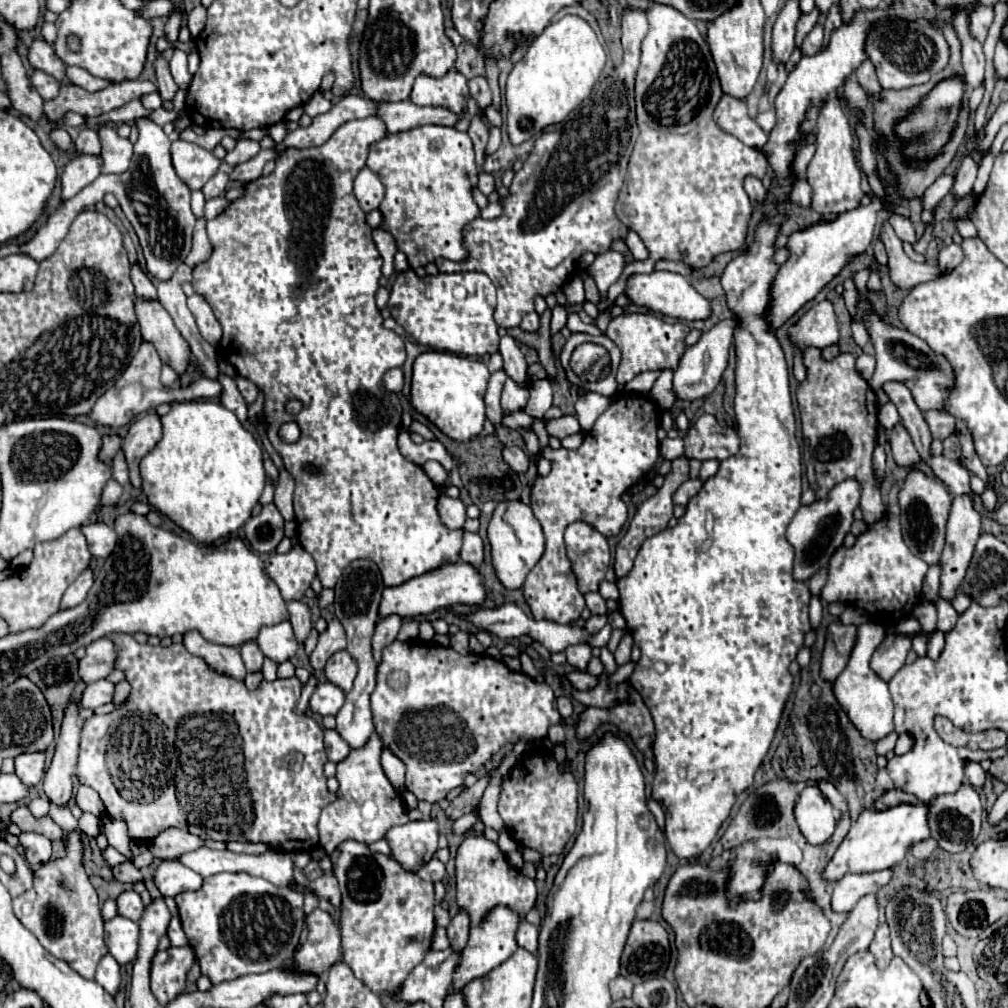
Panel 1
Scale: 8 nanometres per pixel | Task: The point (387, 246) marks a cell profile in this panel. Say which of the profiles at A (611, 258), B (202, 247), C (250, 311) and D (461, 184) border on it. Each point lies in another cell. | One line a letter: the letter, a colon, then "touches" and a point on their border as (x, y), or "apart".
A: apart
B: apart
C: touches (377, 250)
D: touches (392, 235)

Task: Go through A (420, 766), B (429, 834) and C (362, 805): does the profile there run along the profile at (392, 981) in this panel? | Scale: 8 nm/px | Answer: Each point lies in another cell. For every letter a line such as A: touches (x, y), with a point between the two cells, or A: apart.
A: apart
B: touches (403, 865)
C: touches (350, 839)

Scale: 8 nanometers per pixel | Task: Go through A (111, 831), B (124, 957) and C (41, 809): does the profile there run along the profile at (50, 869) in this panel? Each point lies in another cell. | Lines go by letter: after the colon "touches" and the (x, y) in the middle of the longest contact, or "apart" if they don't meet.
A: apart
B: touches (103, 937)
C: apart

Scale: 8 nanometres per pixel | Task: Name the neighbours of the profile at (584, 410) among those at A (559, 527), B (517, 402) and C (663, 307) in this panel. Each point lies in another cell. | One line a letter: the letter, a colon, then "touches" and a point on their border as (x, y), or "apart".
A: touches (599, 416)
B: apart
C: apart

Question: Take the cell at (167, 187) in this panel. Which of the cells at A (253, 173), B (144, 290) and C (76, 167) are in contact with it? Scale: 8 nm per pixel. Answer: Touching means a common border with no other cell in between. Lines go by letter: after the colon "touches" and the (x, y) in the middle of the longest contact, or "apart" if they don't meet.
A: apart
B: touches (150, 277)
C: touches (83, 188)

